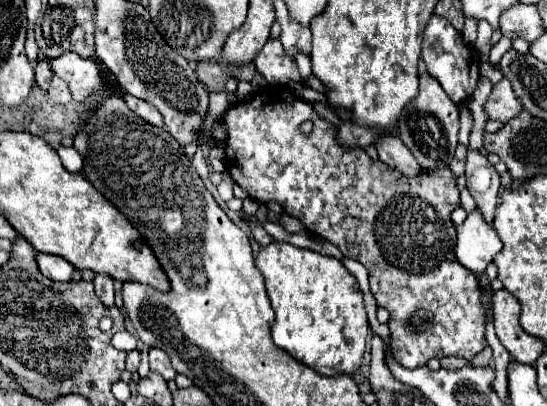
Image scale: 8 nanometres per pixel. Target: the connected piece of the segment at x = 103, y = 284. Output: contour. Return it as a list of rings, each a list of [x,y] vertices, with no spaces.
[[[97,275],[95,281],[95,293],[97,297],[103,301],[103,305],[113,305],[113,297],[115,297],[115,289],[113,289],[113,279],[107,277],[107,275]]]

